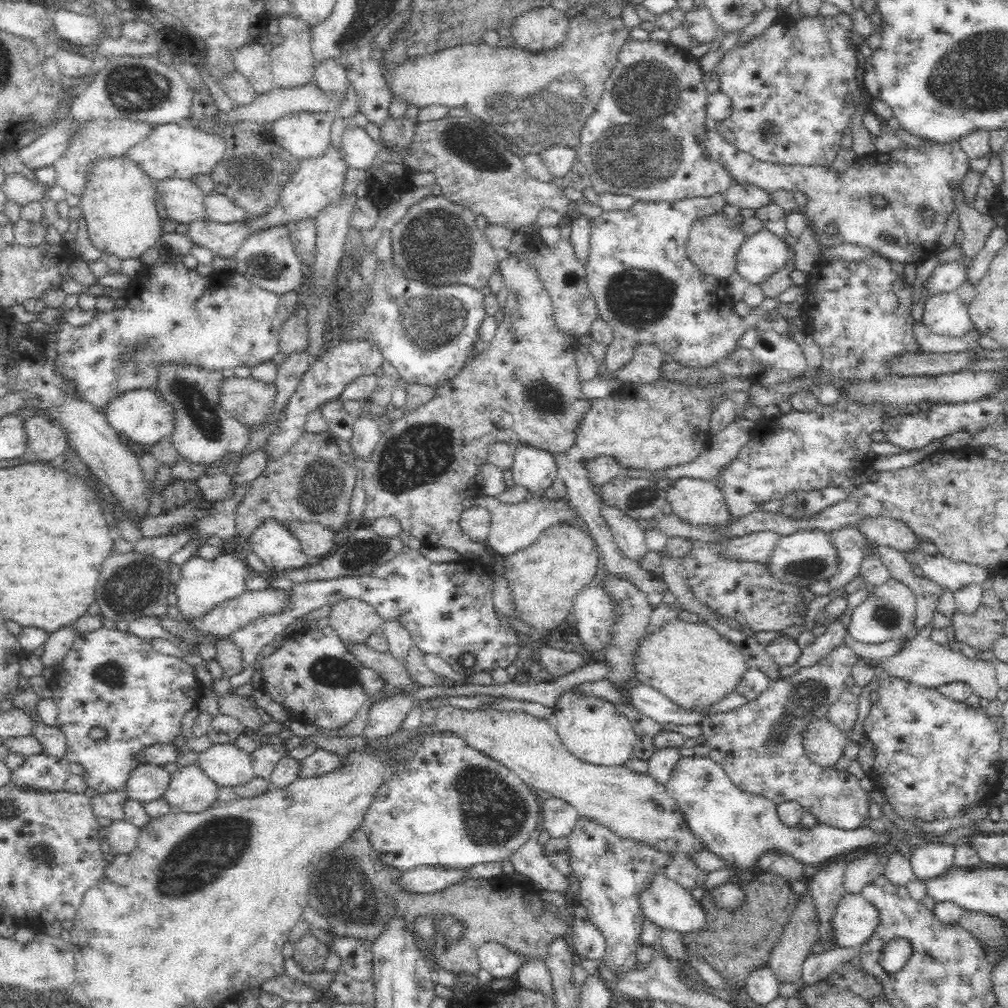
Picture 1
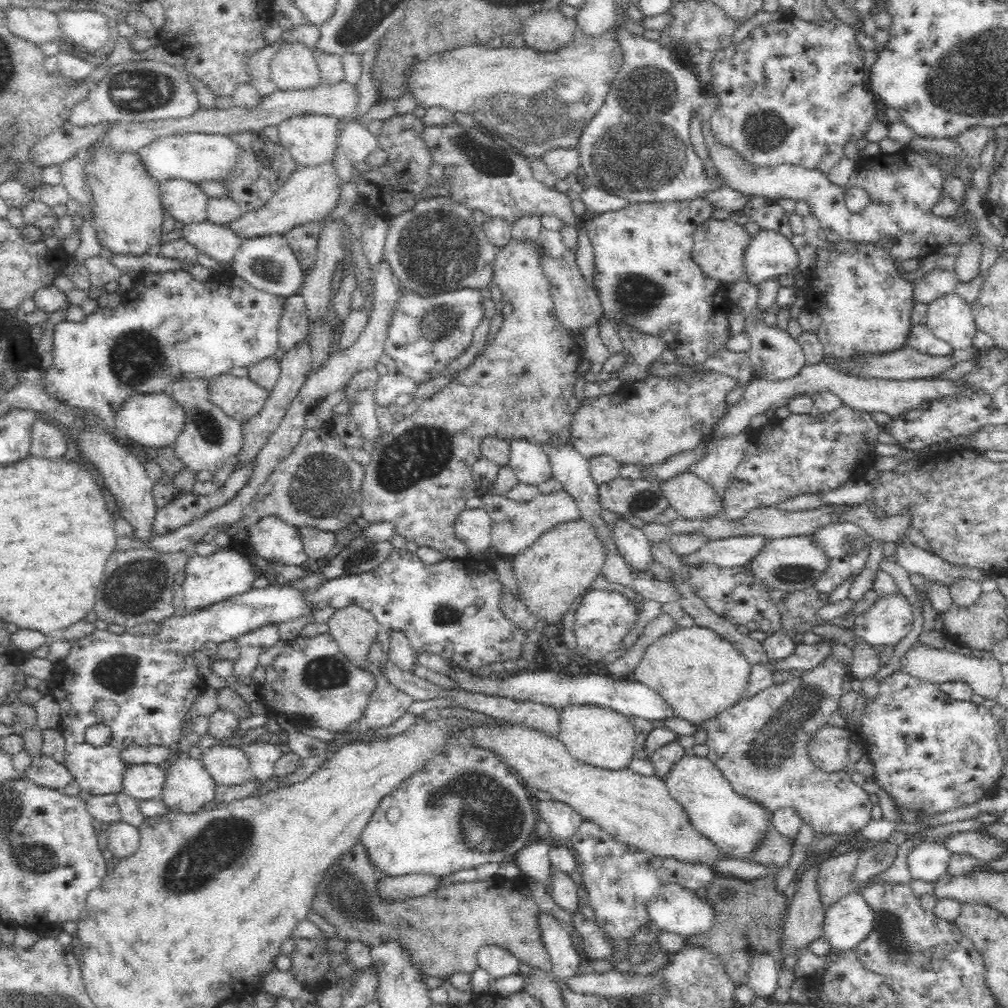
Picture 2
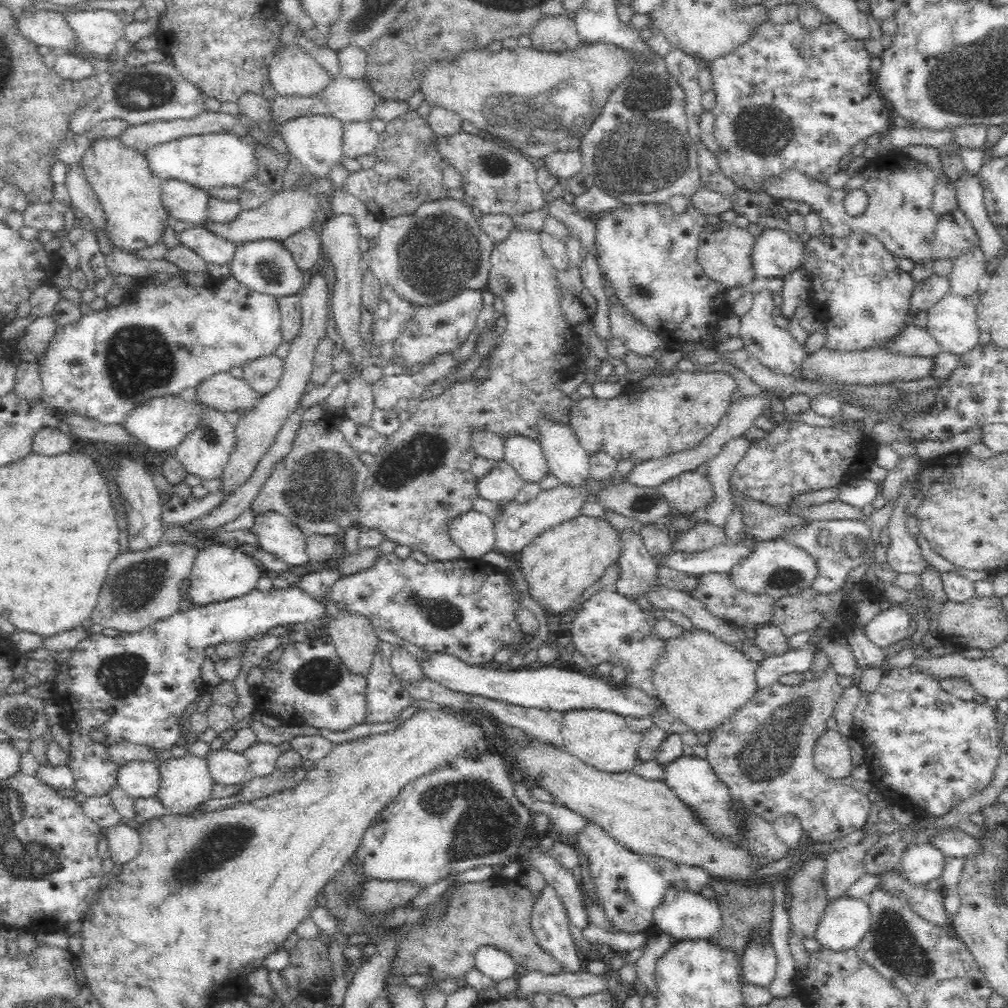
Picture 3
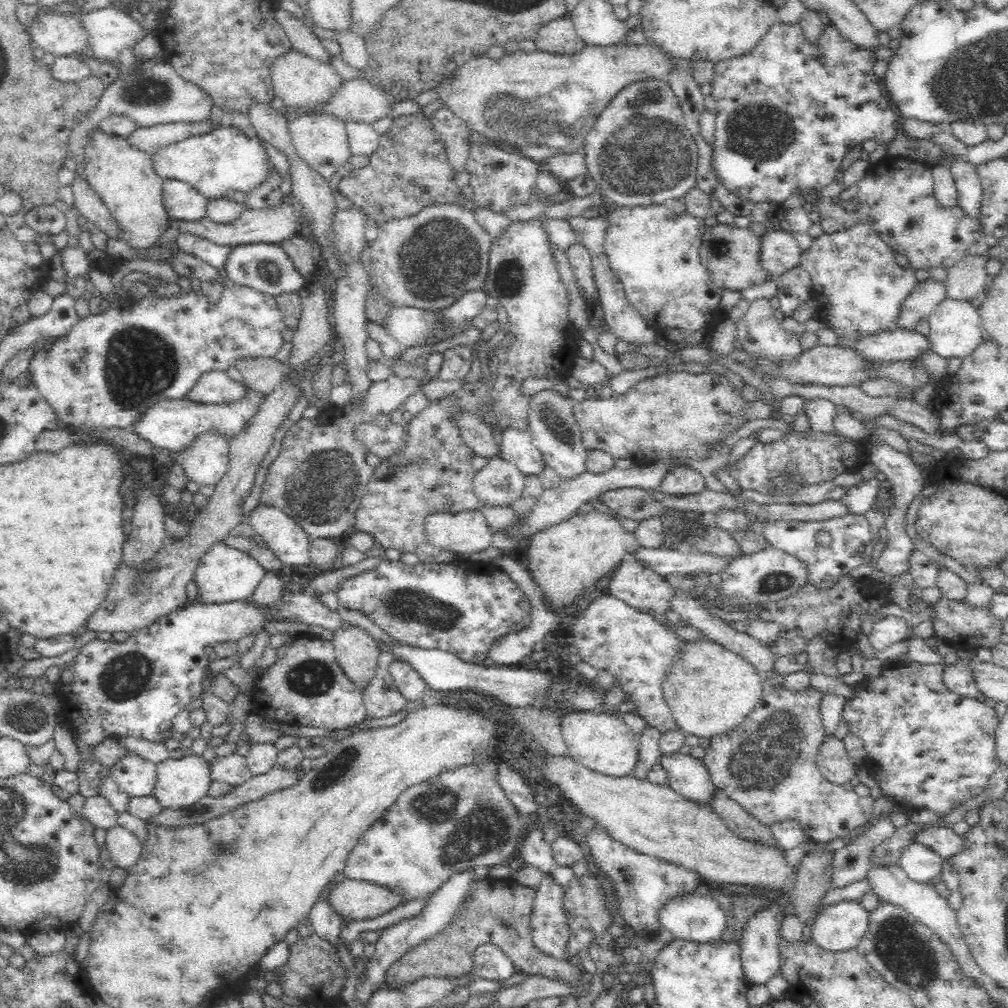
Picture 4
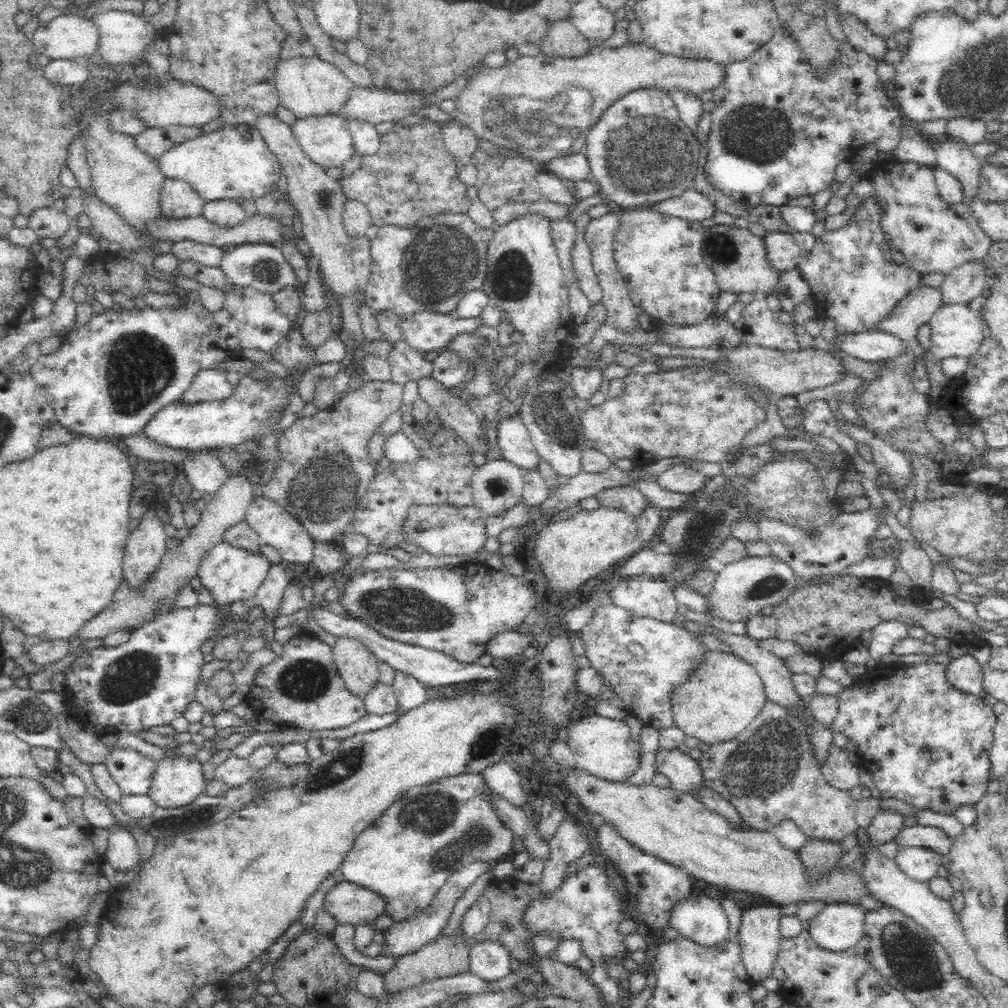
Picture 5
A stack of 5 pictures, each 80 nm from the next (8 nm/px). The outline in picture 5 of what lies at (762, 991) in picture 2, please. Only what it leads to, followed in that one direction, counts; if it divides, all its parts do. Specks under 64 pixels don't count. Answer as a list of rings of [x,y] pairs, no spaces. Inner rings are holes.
[[[774,904],[748,908],[748,910],[742,913],[738,930],[738,940],[741,946],[741,961],[754,984],[760,983],[764,978],[770,977],[772,968],[776,966],[776,958],[782,938],[779,931],[780,918],[779,906]]]

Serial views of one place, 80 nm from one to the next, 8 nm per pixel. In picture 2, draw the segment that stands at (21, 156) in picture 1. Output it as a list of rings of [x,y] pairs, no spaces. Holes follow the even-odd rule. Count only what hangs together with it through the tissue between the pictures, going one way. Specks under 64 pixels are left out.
[[[67,118],[27,150],[27,159],[42,169],[54,164],[59,165],[78,149],[93,143],[108,127],[109,123],[78,126]]]

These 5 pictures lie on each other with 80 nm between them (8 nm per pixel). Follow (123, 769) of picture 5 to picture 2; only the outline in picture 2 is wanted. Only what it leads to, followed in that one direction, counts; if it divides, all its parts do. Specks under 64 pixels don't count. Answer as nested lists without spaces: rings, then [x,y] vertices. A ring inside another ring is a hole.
[[[134,764],[127,768],[122,794],[138,801],[160,798],[167,772],[154,764]]]

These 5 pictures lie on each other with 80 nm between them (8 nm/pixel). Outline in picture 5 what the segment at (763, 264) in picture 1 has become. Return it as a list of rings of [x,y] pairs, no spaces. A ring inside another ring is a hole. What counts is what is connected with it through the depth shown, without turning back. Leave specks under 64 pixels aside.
[[[767,232],[763,237],[768,267],[774,273],[782,273],[798,267],[802,251],[796,237],[786,232]]]

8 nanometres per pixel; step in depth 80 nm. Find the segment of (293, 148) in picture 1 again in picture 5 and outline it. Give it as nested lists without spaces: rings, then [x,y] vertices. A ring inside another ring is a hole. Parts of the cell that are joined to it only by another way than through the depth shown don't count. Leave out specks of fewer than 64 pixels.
[[[336,113],[297,119],[291,131],[305,155],[322,170],[339,170],[354,153],[347,120]]]

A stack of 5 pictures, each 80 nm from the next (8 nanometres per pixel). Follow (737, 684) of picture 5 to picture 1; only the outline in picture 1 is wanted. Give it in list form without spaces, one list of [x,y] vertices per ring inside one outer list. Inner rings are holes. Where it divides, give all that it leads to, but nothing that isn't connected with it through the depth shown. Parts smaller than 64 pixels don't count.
[[[676,617],[645,633],[637,646],[636,675],[674,703],[689,709],[706,707],[722,698],[746,670],[742,653],[714,627]]]

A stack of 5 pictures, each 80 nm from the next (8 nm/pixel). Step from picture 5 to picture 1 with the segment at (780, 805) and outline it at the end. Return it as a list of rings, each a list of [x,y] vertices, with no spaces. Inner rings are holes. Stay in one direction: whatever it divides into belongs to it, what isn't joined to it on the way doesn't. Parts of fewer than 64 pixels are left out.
[[[842,643],[840,646],[838,646],[838,648],[835,648],[832,650],[832,652],[826,654],[826,656],[823,656],[820,658],[820,660],[817,660],[814,664],[811,664],[805,668],[798,667],[796,672],[793,672],[787,677],[770,680],[768,688],[766,688],[764,692],[761,692],[754,700],[744,704],[744,706],[736,708],[736,710],[722,712],[718,715],[706,717],[705,720],[702,720],[700,726],[702,729],[702,735],[704,735],[704,738],[706,739],[705,746],[708,748],[710,753],[709,758],[714,760],[714,762],[717,764],[720,764],[726,771],[726,775],[730,778],[730,781],[733,782],[733,784],[736,785],[737,788],[740,788],[743,792],[750,792],[758,796],[766,796],[769,800],[774,801],[776,804],[781,803],[782,801],[794,800],[802,805],[804,811],[810,812],[812,815],[814,815],[817,822],[820,824],[829,824],[834,825],[834,827],[845,829],[868,826],[872,820],[870,813],[868,813],[869,801],[867,799],[867,793],[860,787],[858,778],[856,778],[854,774],[850,774],[847,770],[837,772],[833,767],[822,767],[812,763],[807,758],[802,745],[802,732],[803,729],[808,725],[808,722],[810,722],[810,720],[816,720],[816,718],[827,717],[829,708],[839,699],[840,693],[845,689],[843,685],[845,680],[851,675],[854,660],[855,655],[852,651],[852,648],[850,648],[848,644]]]

